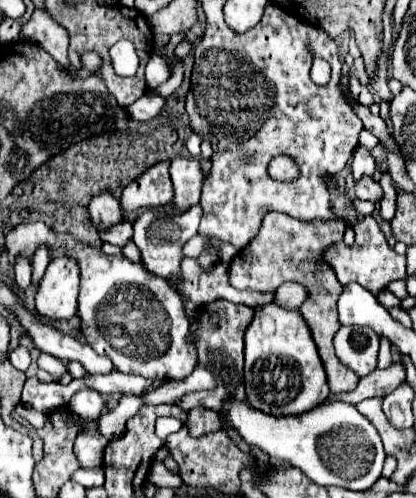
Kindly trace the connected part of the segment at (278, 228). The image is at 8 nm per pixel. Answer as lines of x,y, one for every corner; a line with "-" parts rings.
268,212
258,236
244,248
240,254
230,262
230,284
238,290
260,290
260,292
274,292
282,282
294,280
308,288
310,298
302,304
300,312
312,330
312,338
318,346
318,354
324,362
330,392
352,392
356,382
360,380
352,370
348,370
334,354
332,338
340,328
336,300
342,292
342,286
334,274
334,270
322,262
324,248
340,242
346,224
342,220
296,220
288,214

